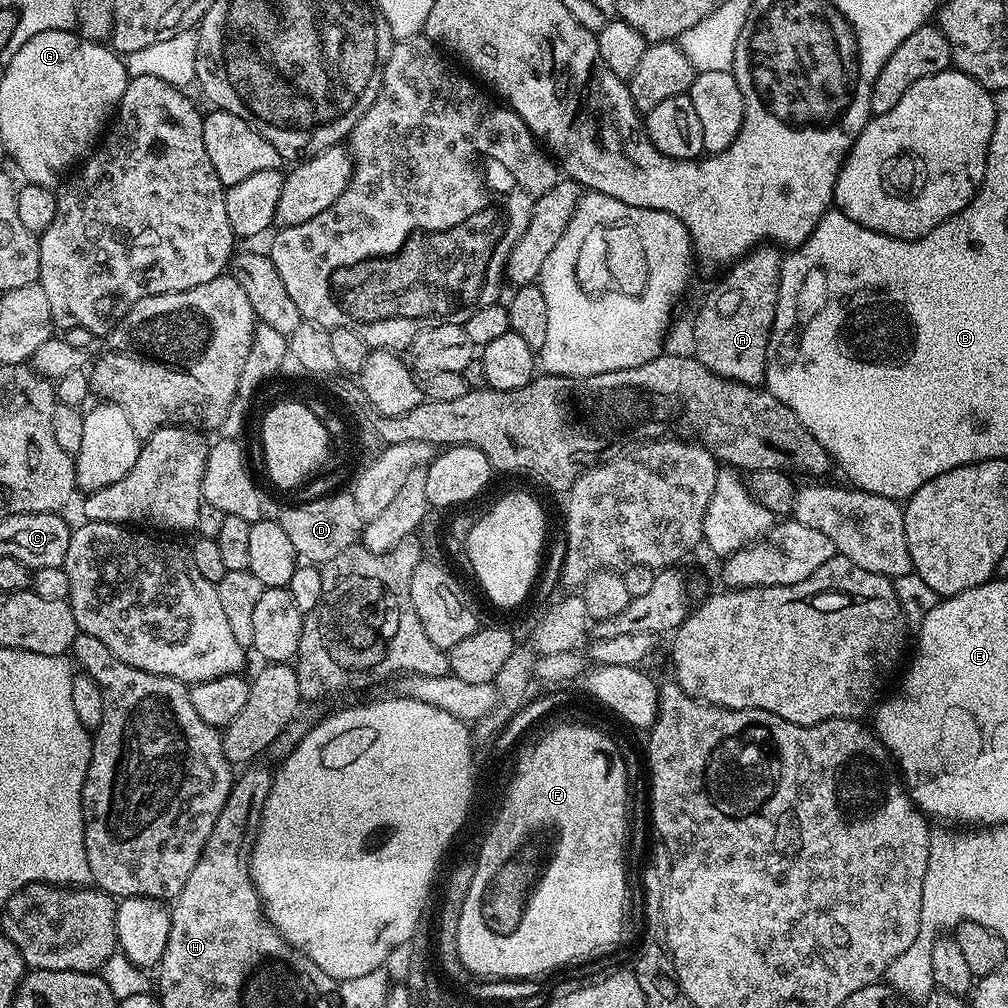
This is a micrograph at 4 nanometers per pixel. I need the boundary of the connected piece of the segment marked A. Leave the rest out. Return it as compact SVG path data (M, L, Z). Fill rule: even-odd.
M757 246L741 256L712 288L692 324L695 358L714 374L739 384L759 385L768 357L768 335L778 306L782 252L776 246Z

